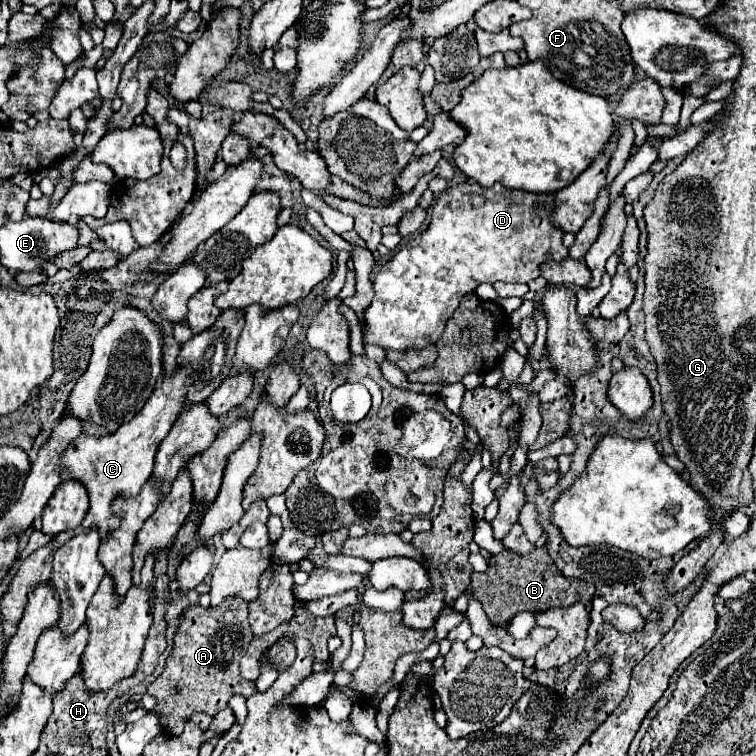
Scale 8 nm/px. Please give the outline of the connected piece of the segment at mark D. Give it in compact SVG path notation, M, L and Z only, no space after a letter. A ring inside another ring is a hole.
M466 181L440 193L432 207L432 221L426 233L414 237L412 245L400 247L374 275L374 299L364 311L364 343L374 343L394 351L430 347L442 335L444 325L458 307L460 299L474 291L480 283L528 283L540 275L540 265L544 261L562 261L566 257L566 247L562 245L562 233L550 225L552 209L554 195L522 193L506 189L500 183L484 189L476 181ZM470 193L486 195L486 203L474 209Z

